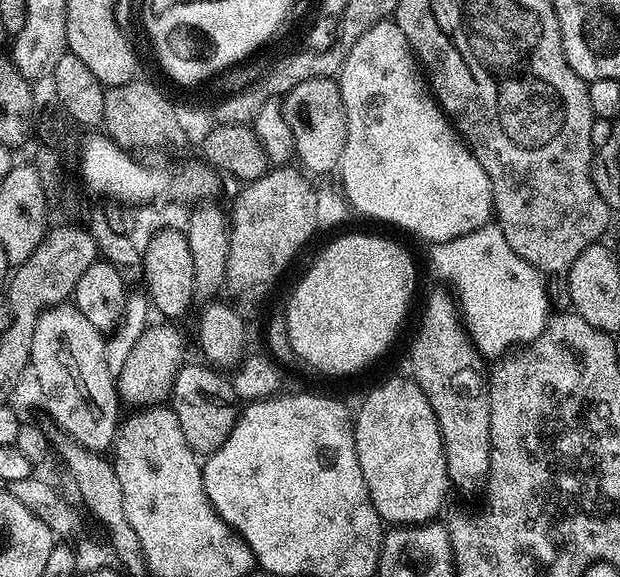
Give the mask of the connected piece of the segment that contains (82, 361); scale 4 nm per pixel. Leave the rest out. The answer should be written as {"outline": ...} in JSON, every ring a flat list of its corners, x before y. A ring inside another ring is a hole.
{"outline":[[60,306,58,308,50,308,43,312,41,318,37,322,37,330,33,336,33,350,31,351,31,358,45,358,49,354,49,338,57,336,63,340,63,358,59,360,61,370,67,370,67,374,75,380,81,380,83,384,89,382,89,396,93,398,93,410,99,414,103,419,101,428,91,428,91,436,87,436,91,442,87,442,87,449,97,453,106,453,108,449,115,443,115,437,119,431,121,415,119,416,119,403,121,404,121,397,117,387,117,376,113,371,111,372,111,364,107,361,107,344,104,333,97,330,97,326,93,326,93,322,89,322,89,318,85,318,85,314,81,314,81,310,74,306],[79,336,89,336,89,346,85,346,85,340,71,340,71,338,79,338]]}

